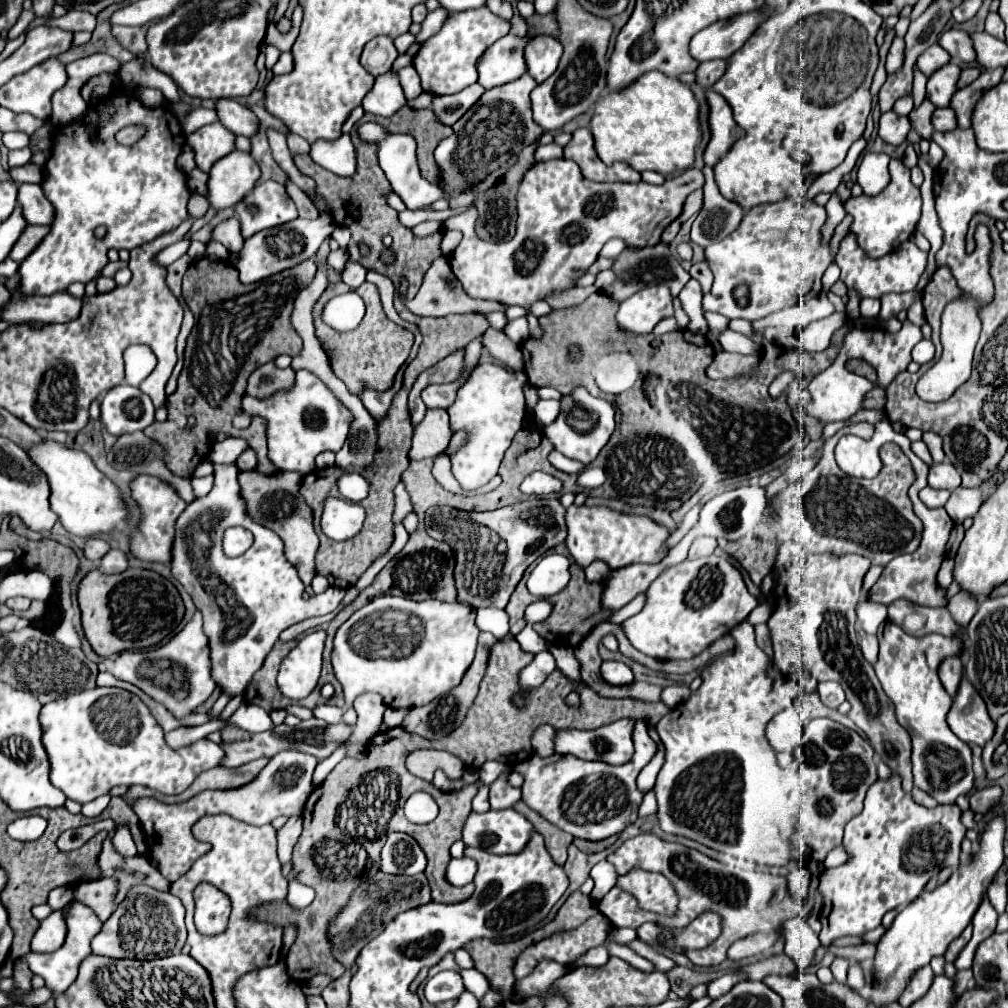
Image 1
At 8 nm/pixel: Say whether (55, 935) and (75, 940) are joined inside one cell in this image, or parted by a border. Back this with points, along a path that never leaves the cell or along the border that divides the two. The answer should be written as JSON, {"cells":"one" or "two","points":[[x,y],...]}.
{"cells":"two","points":[[31,950],[40,953],[51,953],[64,945],[67,935],[67,909]]}

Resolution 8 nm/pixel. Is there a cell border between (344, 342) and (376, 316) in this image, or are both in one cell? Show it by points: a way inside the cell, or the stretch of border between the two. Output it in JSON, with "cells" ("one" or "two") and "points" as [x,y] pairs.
{"cells":"one","points":[[360,332]]}

